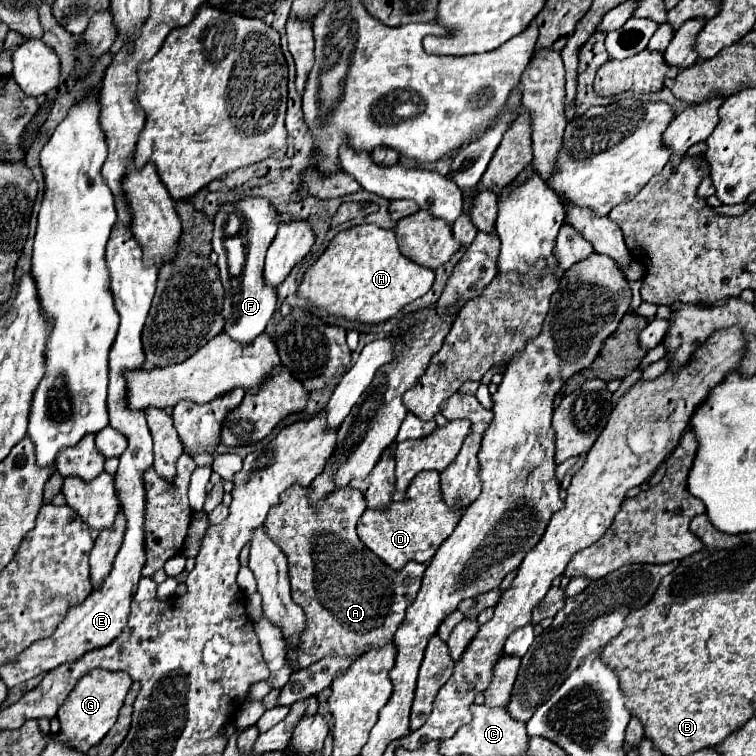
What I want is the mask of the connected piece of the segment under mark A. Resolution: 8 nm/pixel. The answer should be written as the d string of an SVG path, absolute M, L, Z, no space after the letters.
M300 484L290 486L280 504L272 506L268 518L264 522L264 532L288 558L288 572L292 584L292 600L304 610L306 626L298 638L298 642L286 640L286 660L290 668L306 668L318 662L324 656L342 656L354 654L354 650L370 650L380 648L392 642L394 632L402 624L406 616L406 608L412 604L420 590L420 582L426 570L426 564L408 562L402 570L394 570L384 564L372 550L368 550L356 534L356 522L366 510L366 498L360 490L352 486L344 486L334 490L322 498L318 504L310 504L308 500L310 488Z

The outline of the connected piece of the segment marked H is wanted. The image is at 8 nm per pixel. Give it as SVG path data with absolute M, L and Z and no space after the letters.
M360 224L334 236L326 252L306 270L300 284L300 296L312 300L330 314L374 324L396 316L406 304L424 296L430 290L434 276L432 268L402 256L394 230L376 224Z

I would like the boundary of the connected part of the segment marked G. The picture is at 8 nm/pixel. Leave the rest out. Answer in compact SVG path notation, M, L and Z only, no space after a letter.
M100 668L86 672L76 682L74 690L68 694L66 702L60 706L56 714L60 720L58 740L82 754L86 754L92 746L100 744L100 740L114 726L118 712L122 708L122 702L126 698L126 692L130 690L130 684L132 684L132 678L126 672L112 672L112 670L100 670Z

